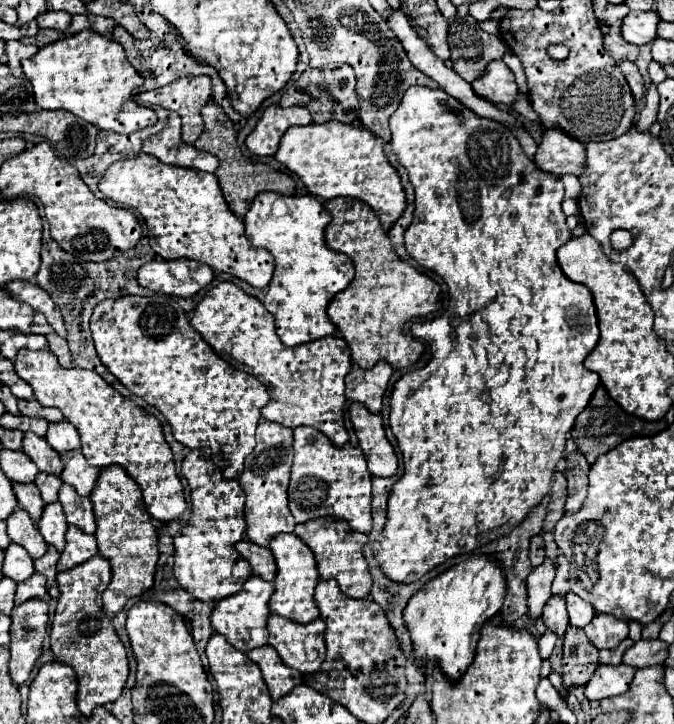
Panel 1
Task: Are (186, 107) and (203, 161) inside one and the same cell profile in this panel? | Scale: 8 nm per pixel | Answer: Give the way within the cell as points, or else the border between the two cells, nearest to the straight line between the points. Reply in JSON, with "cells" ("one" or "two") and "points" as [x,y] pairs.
{"cells":"two","points":[[170,112],[177,112],[181,116],[183,141],[185,141],[185,143],[193,144]]}

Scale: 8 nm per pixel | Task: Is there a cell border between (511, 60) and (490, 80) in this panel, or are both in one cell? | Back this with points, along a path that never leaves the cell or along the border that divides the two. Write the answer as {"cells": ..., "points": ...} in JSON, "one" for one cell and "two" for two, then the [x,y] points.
{"cells":"two","points":[[502,59],[502,61],[504,61],[504,63],[511,69],[511,71],[513,71],[516,78],[515,81],[518,85],[520,93]]}

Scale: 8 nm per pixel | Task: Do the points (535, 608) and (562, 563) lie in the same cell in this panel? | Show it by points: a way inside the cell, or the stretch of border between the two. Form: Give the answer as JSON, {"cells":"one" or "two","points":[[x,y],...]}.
{"cells":"two","points":[[552,594],[552,584],[555,580],[556,566]]}

